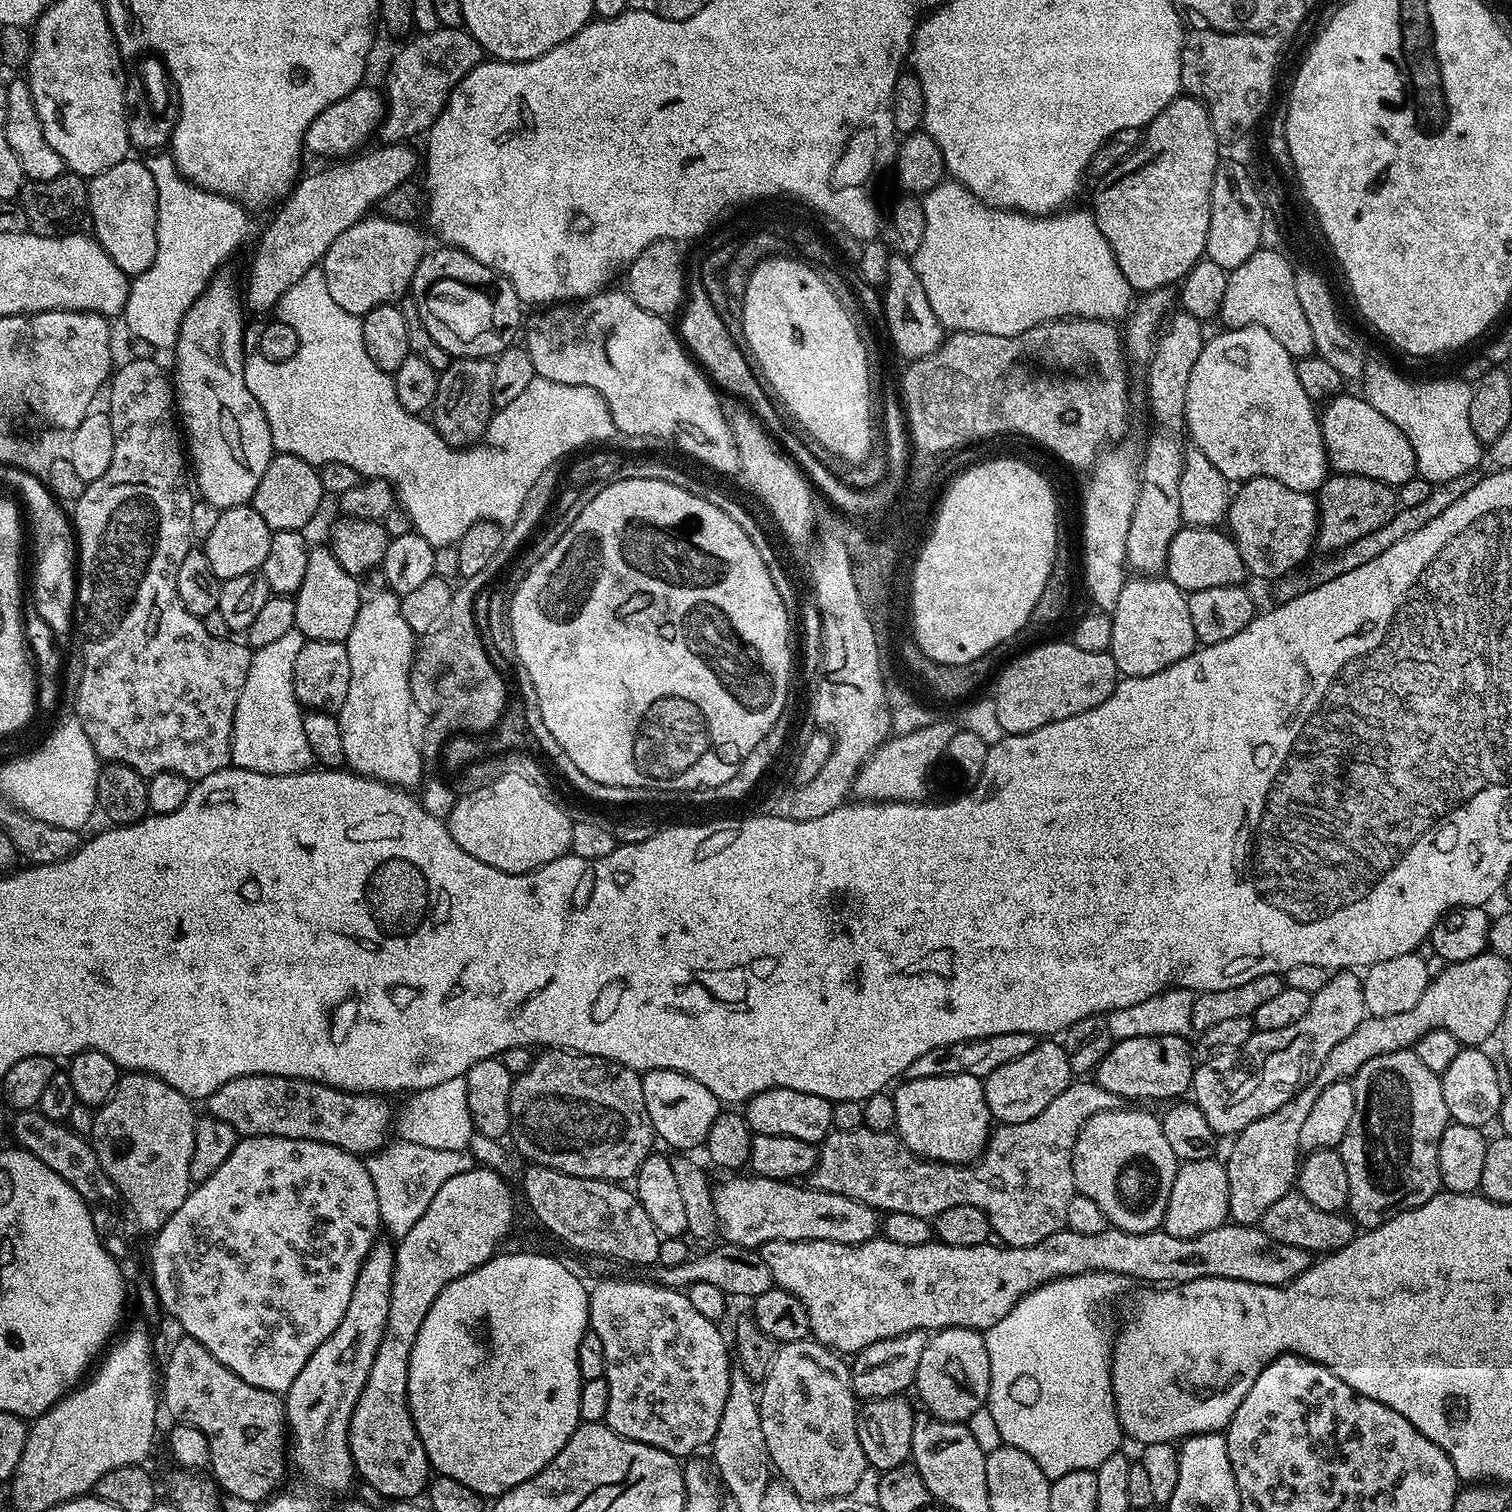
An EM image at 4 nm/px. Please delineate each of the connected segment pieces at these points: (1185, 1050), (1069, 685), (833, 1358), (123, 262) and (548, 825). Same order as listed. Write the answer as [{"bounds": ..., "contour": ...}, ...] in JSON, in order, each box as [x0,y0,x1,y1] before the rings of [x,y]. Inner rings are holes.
[{"bounds":[1094,1034,1193,1102],"contour":[[[1166,1034],[1165,1036],[1126,1038],[1125,1040],[1115,1041],[1110,1051],[1106,1054],[1106,1058],[1102,1058],[1102,1062],[1096,1068],[1094,1079],[1097,1084],[1100,1084],[1106,1090],[1110,1090],[1110,1094],[1119,1096],[1128,1102],[1136,1102],[1132,1100],[1168,1100],[1164,1102],[1172,1102],[1177,1098],[1183,1097],[1180,1095],[1183,1092],[1185,1095],[1191,1089],[1193,1071],[1193,1045],[1183,1036]]]},{"bounds":[994,642,1118,736],"contour":[[[1071,642],[1064,644],[1040,644],[1029,650],[1025,656],[1017,658],[1013,664],[999,669],[996,680],[994,699],[998,706],[998,723],[1002,725],[1005,736],[1026,734],[1030,730],[1038,730],[1055,720],[1070,718],[1074,714],[1082,714],[1086,710],[1094,710],[1110,698],[1110,694],[1118,683],[1116,663],[1111,651],[1091,652],[1078,650]]]},{"bounds":[758,1338,870,1502],"contour":[[[811,1338],[780,1344],[776,1349],[774,1366],[770,1366],[758,1388],[762,1431],[771,1467],[805,1502],[839,1500],[841,1496],[852,1496],[864,1471],[870,1468],[862,1450],[862,1442],[858,1442],[858,1397],[852,1389],[853,1369],[849,1361],[847,1364],[844,1360],[847,1359],[841,1353],[833,1352],[831,1348]]]},{"bounds":[86,158,158,278],"contour":[[[129,158],[118,162],[114,166],[110,166],[110,170],[102,170],[96,176],[88,180],[88,206],[86,209],[87,215],[92,215],[92,228],[94,239],[98,241],[106,250],[106,254],[110,254],[110,258],[114,258],[114,266],[118,266],[118,270],[122,270],[130,278],[141,276],[146,270],[150,270],[150,266],[154,262],[154,256],[158,254],[158,230],[156,229],[156,211],[158,210],[158,194],[154,190],[154,178],[150,178],[150,170],[147,163],[143,159],[135,160]]]},{"bounds":[446,772,574,874],"contour":[[[508,772],[465,796],[463,793],[446,823],[454,842],[458,842],[470,858],[478,858],[478,862],[486,862],[486,866],[494,866],[494,870],[522,874],[535,872],[569,851],[574,820],[534,781]]]}]

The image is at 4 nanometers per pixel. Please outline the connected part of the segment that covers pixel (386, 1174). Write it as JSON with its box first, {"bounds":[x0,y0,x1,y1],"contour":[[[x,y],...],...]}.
{"bounds":[366,1139,474,1238],"contour":[[[401,1139],[392,1143],[385,1143],[379,1152],[371,1153],[366,1163],[378,1194],[380,1223],[389,1237],[399,1238],[410,1234],[410,1226],[426,1214],[426,1206],[430,1206],[434,1194],[438,1194],[444,1183],[454,1178],[454,1174],[462,1174],[474,1167],[474,1160],[468,1150],[430,1150],[430,1146],[414,1146],[414,1142]]]}

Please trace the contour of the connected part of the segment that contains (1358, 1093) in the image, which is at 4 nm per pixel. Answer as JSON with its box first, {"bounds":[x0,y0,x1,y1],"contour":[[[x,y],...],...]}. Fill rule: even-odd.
{"bounds":[1338,1048,1450,1230],"contour":[[[1412,1048],[1370,1058],[1370,1062],[1357,1070],[1352,1089],[1354,1118],[1350,1118],[1350,1126],[1338,1151],[1342,1162],[1346,1162],[1346,1178],[1350,1178],[1347,1211],[1361,1229],[1371,1230],[1406,1210],[1422,1206],[1422,1202],[1434,1198],[1441,1191],[1438,1142],[1448,1128],[1450,1117],[1446,1110],[1446,1098],[1442,1098],[1440,1076],[1429,1070]]]}

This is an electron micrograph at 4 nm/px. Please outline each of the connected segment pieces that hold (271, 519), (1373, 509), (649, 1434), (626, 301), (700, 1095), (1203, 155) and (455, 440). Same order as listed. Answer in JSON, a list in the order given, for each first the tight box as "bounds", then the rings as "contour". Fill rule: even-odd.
[{"bounds":[250,452,326,532],"contour":[[[282,452],[273,455],[270,466],[266,466],[266,474],[262,474],[262,482],[258,482],[258,490],[254,490],[250,503],[273,532],[298,532],[307,529],[324,499],[326,493],[317,465]]]},{"bounds":[1316,474,1398,554],"contour":[[[1343,474],[1329,475],[1321,486],[1318,493],[1318,531],[1316,533],[1316,544],[1324,547],[1328,554],[1341,551],[1350,542],[1358,538],[1366,538],[1366,534],[1374,534],[1378,526],[1386,526],[1390,518],[1398,510],[1398,492],[1395,487],[1386,482],[1378,482],[1374,478],[1365,476],[1346,476]]]},{"bounds":[588,1278,734,1458],"contour":[[[600,1278],[600,1281],[596,1285],[591,1285],[588,1294],[588,1323],[590,1325],[590,1331],[594,1334],[598,1334],[598,1338],[602,1338],[602,1350],[606,1354],[606,1370],[604,1371],[604,1381],[610,1386],[610,1406],[608,1407],[608,1415],[606,1417],[606,1423],[609,1428],[615,1430],[620,1436],[624,1436],[628,1440],[633,1440],[634,1442],[642,1442],[646,1446],[651,1448],[657,1448],[658,1450],[666,1450],[671,1456],[677,1458],[688,1458],[696,1452],[700,1447],[711,1445],[715,1438],[715,1432],[718,1430],[718,1424],[722,1422],[722,1412],[726,1407],[726,1398],[728,1393],[730,1393],[730,1380],[731,1374],[734,1371],[734,1360],[730,1355],[730,1344],[724,1341],[724,1336],[720,1333],[721,1325],[715,1320],[710,1318],[702,1318],[702,1314],[698,1314],[698,1310],[694,1310],[694,1306],[690,1306],[690,1298],[679,1288],[667,1288],[661,1284],[653,1282],[651,1279],[645,1278],[645,1280],[604,1280],[608,1278]]]},{"bounds":[522,290,736,465],"contour":[[[605,290],[596,293],[595,296],[589,296],[587,300],[579,302],[565,302],[555,306],[545,307],[532,321],[527,321],[526,327],[522,332],[523,347],[528,349],[530,354],[530,362],[534,362],[534,370],[536,374],[544,380],[550,382],[562,382],[570,386],[586,386],[591,388],[595,395],[599,396],[602,403],[608,408],[608,418],[615,422],[616,427],[625,428],[628,432],[649,432],[656,433],[666,437],[673,437],[677,444],[684,445],[689,452],[694,452],[697,456],[704,457],[704,460],[711,461],[715,465],[735,465],[736,464],[736,443],[732,437],[732,431],[728,425],[725,405],[720,405],[721,397],[718,395],[717,389],[711,380],[702,371],[699,364],[690,355],[687,348],[684,347],[677,329],[668,325],[669,321],[662,316],[655,316],[646,310],[642,310],[642,306],[638,306],[638,302],[634,302],[634,298],[628,295],[627,291],[612,292],[613,290]]]},{"bounds":[642,1068,722,1149],"contour":[[[655,1068],[643,1073],[642,1098],[646,1102],[646,1114],[650,1114],[653,1133],[672,1148],[699,1149],[706,1134],[710,1134],[710,1126],[714,1126],[714,1118],[722,1111],[722,1101],[710,1094],[702,1082],[694,1082],[694,1078],[674,1070]]]},{"bounds":[1090,94,1221,294],"contour":[[[1181,94],[1175,100],[1171,100],[1156,117],[1146,126],[1140,144],[1131,152],[1124,161],[1114,170],[1110,170],[1106,175],[1099,177],[1096,188],[1096,197],[1092,200],[1090,211],[1098,222],[1098,230],[1102,230],[1104,237],[1110,242],[1110,250],[1114,252],[1114,258],[1118,262],[1118,270],[1130,282],[1130,286],[1140,294],[1153,292],[1159,288],[1168,288],[1183,280],[1184,275],[1190,271],[1199,260],[1205,255],[1204,247],[1206,246],[1206,234],[1210,230],[1210,198],[1212,197],[1212,179],[1216,173],[1217,164],[1221,163],[1220,156],[1221,145],[1216,139],[1212,123],[1208,117],[1208,112],[1199,100],[1193,96]]]},{"bounds":[430,356,494,448],"contour":[[[462,356],[453,359],[448,369],[439,373],[438,394],[430,409],[430,420],[436,433],[442,437],[449,448],[466,448],[481,440],[488,423],[492,421],[492,387],[494,386],[494,366],[492,360],[482,356]]]}]

